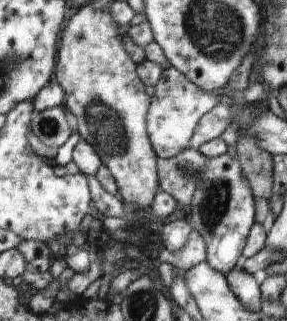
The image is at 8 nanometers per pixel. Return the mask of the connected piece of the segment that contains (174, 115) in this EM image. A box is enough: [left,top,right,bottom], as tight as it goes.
[147,67,229,159]

